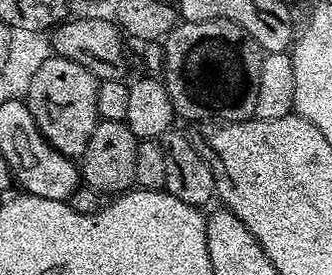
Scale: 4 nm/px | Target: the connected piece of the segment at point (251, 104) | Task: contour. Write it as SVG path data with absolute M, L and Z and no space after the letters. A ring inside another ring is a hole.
M229 20L180 21L163 46L161 78L176 115L195 124L246 122L255 117L257 84L261 84L264 50L237 24Z

